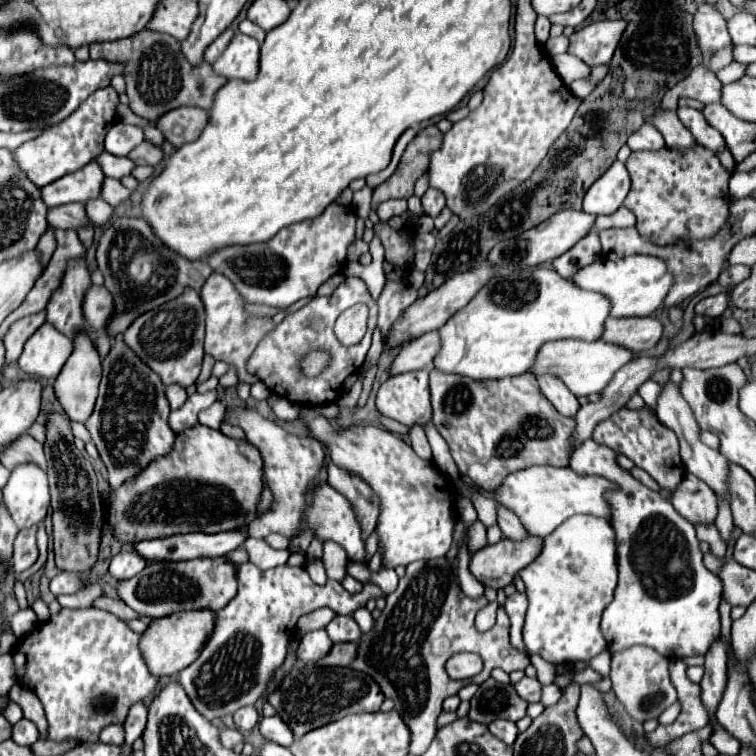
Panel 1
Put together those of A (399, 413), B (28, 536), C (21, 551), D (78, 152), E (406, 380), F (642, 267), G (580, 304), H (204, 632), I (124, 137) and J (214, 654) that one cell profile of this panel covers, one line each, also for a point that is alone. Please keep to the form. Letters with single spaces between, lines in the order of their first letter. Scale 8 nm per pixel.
A E
B C
D
F
G
H
I
J

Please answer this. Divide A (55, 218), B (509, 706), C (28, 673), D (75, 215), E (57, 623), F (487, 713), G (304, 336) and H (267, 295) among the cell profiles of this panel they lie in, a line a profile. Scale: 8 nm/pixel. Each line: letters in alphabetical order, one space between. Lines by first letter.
A D
B F
C E
G
H

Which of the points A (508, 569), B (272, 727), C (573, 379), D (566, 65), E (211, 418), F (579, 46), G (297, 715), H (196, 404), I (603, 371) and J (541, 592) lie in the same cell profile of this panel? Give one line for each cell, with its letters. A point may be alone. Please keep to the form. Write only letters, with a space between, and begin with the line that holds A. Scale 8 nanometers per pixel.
A
B
C I
D
E
F
G
H
J

